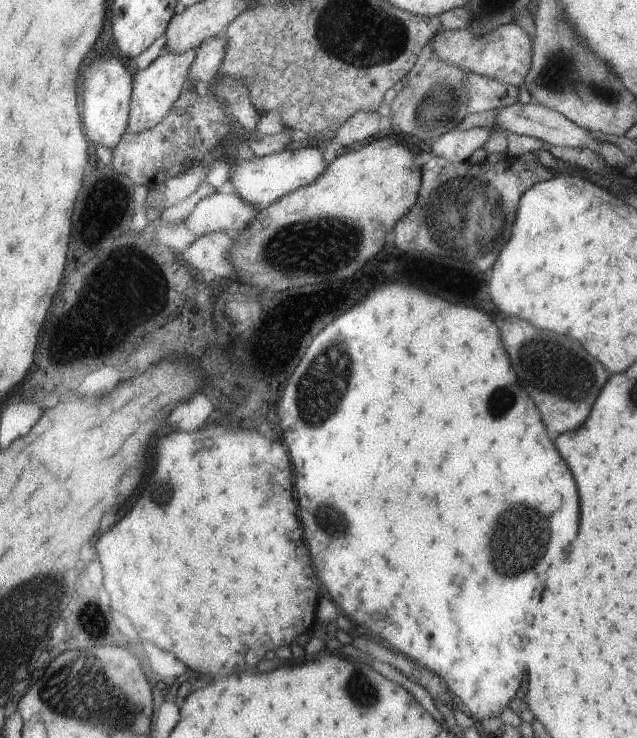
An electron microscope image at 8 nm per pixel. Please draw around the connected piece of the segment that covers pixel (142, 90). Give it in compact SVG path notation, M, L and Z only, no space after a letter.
M194 49L182 54L168 52L158 57L146 70L137 72L131 94L128 131L139 133L153 129L166 118L180 93L187 88L189 72L196 57Z

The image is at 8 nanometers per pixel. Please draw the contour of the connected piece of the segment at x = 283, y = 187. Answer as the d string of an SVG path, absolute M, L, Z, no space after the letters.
M301 148L297 150L283 149L252 160L235 157L232 159L232 172L229 181L236 194L258 211L268 208L279 198L294 192L297 188L312 184L320 176L327 163L323 158L324 150L318 148Z

